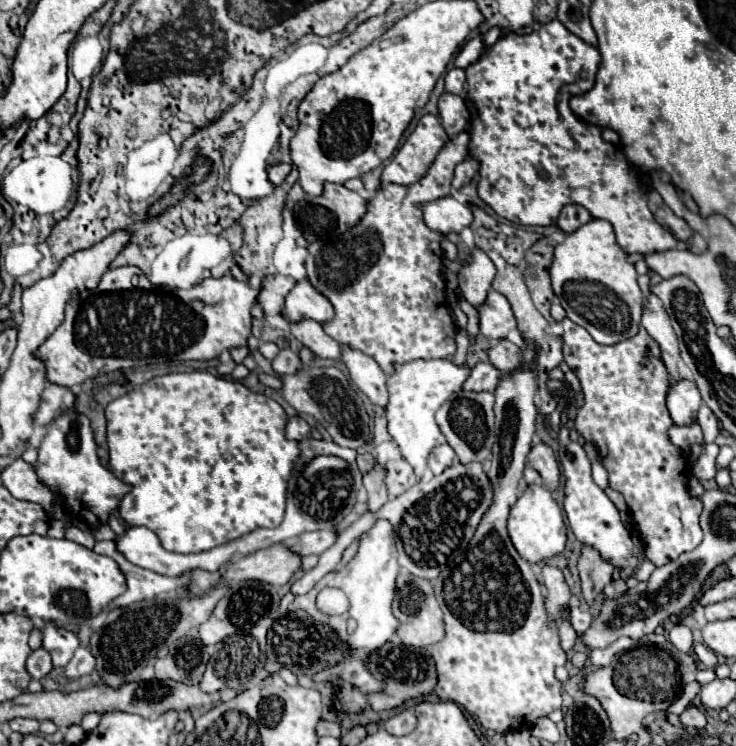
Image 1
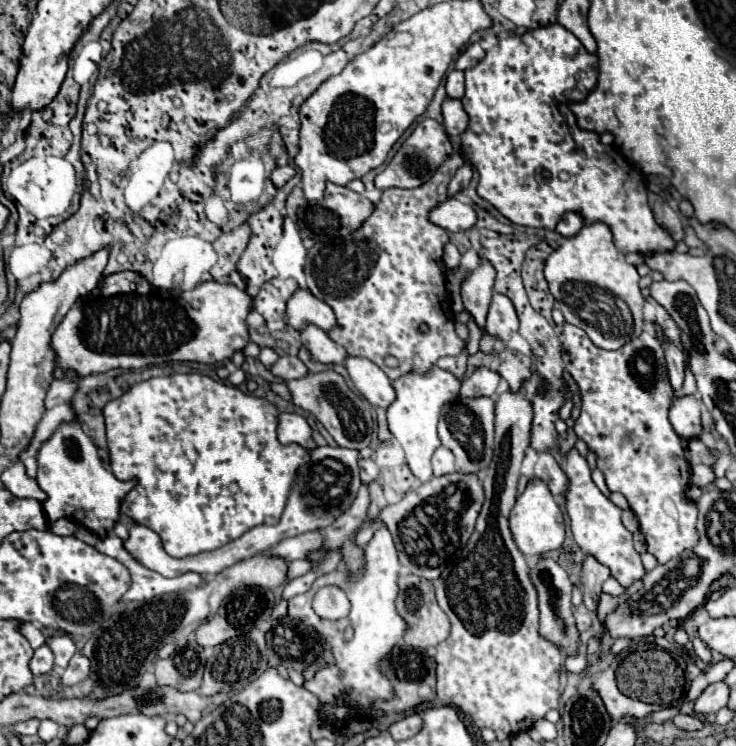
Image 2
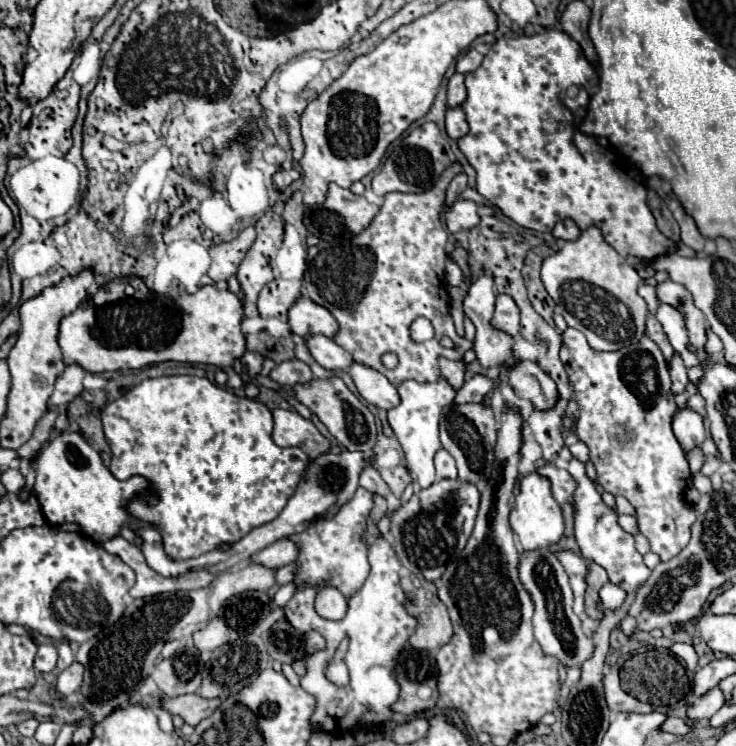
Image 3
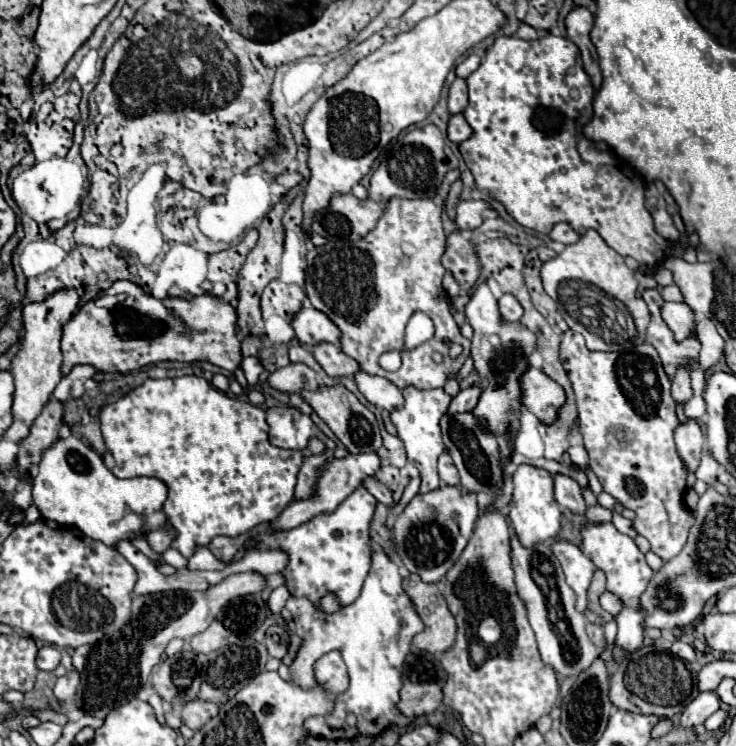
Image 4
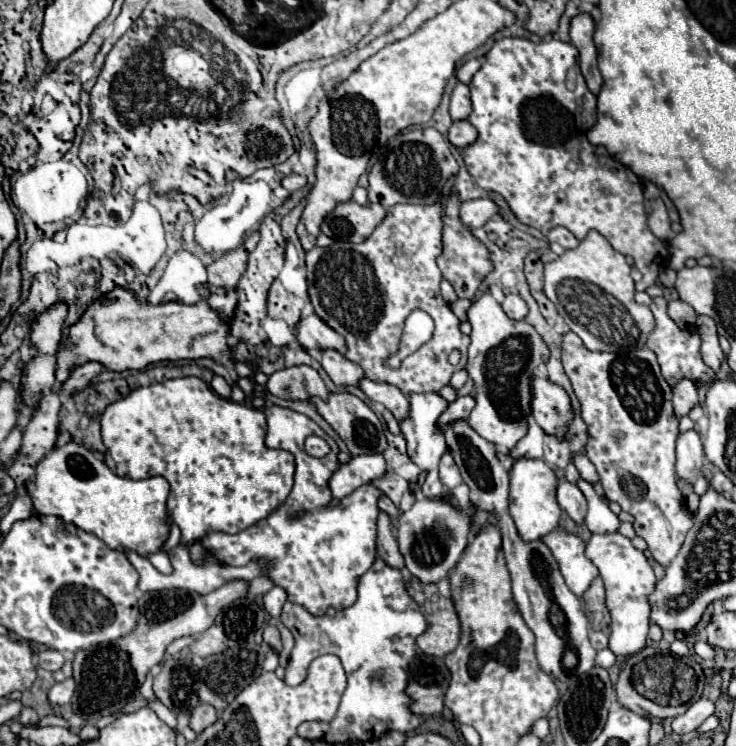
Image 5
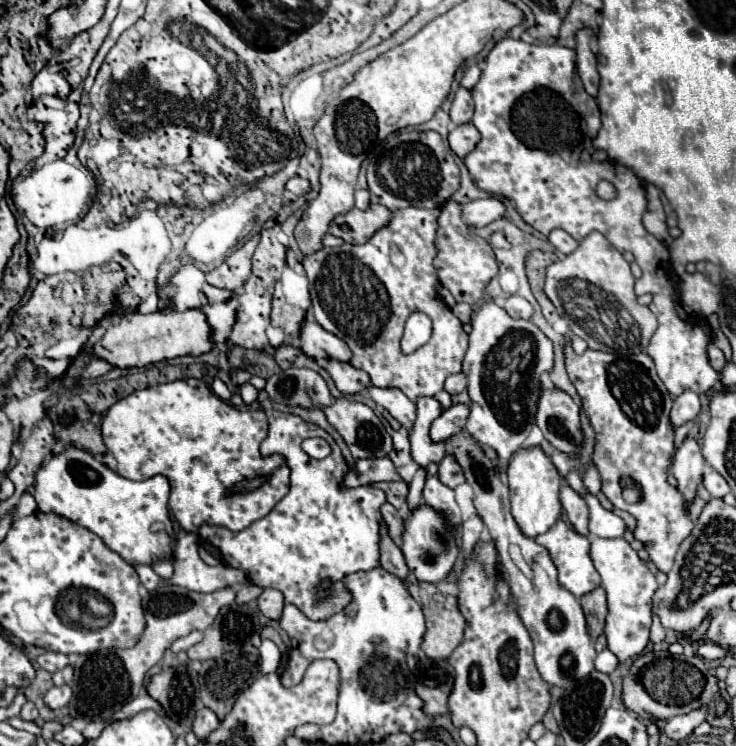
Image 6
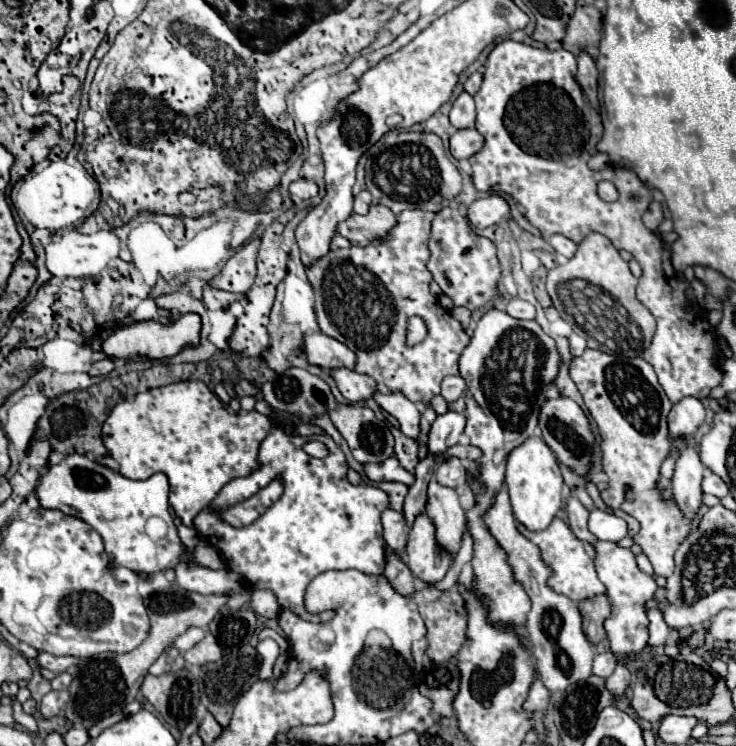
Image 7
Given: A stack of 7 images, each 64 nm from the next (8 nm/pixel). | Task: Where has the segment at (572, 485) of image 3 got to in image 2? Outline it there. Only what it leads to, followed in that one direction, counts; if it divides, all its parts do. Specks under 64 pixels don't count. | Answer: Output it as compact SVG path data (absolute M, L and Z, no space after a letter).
M538 452L538 462L534 468L534 476L544 480L554 496L564 496L568 490L568 476L558 466L556 458L550 452Z

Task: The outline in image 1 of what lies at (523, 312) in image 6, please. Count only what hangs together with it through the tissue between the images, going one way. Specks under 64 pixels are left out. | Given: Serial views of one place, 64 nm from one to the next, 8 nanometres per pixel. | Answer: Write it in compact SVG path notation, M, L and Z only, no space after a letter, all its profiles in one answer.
M490 290L484 308L478 308L480 332L490 340L502 340L510 330L516 328L516 318L512 314L510 302L504 294Z

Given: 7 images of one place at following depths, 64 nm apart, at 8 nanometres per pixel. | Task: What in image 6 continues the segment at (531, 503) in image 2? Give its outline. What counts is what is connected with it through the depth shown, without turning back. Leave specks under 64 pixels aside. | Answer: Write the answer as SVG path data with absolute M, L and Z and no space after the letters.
M528 446L514 454L514 458L508 464L508 486L510 486L510 502L512 502L512 516L520 530L534 538L538 534L544 534L560 516L562 504L560 504L560 488L562 478L556 466L552 464L550 456L540 446Z

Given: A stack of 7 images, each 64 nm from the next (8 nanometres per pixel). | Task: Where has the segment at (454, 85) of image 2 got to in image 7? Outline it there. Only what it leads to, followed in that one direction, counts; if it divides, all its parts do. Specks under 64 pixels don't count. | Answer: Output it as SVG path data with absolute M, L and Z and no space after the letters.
M462 92L450 110L450 124L458 130L462 128L474 128L476 122L476 110L474 110L474 98L468 92Z

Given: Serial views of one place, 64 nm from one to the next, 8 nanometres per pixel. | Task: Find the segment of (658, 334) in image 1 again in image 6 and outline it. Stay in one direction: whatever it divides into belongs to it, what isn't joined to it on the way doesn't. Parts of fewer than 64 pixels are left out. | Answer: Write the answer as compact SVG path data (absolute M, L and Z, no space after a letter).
M684 392L674 400L670 422L674 428L678 428L686 422L694 422L698 414L700 414L700 398L696 396L696 392Z

